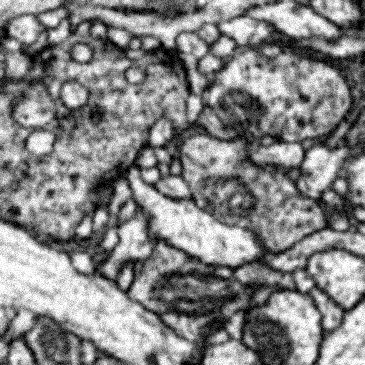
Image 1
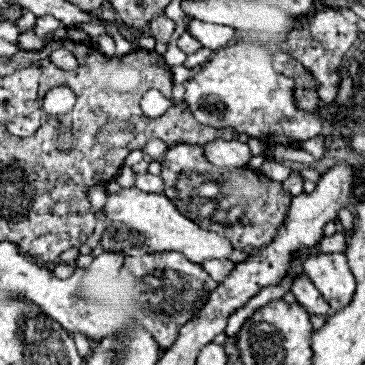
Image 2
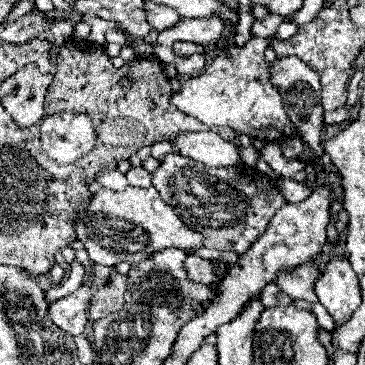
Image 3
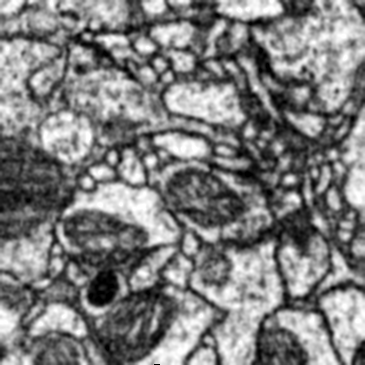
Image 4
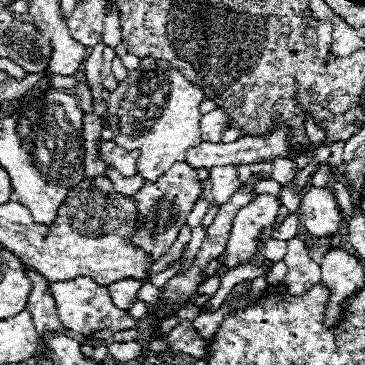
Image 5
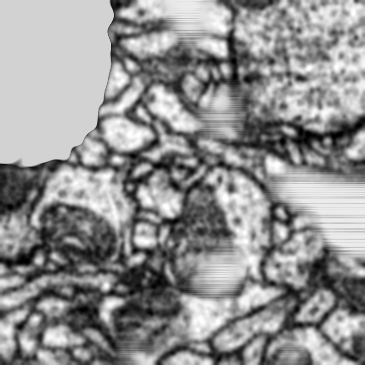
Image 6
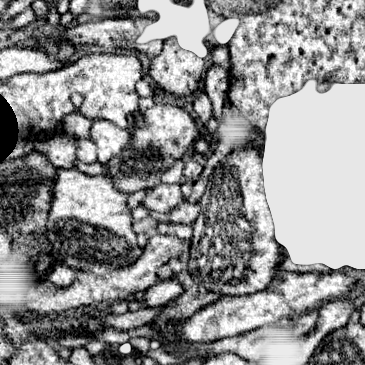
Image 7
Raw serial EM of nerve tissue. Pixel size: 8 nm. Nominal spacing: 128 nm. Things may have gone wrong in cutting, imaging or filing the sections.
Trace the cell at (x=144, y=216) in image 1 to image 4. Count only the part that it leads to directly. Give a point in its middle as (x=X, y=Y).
(x=59, y=317)

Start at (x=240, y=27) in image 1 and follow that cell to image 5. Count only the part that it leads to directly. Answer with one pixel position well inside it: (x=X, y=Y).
(x=322, y=218)

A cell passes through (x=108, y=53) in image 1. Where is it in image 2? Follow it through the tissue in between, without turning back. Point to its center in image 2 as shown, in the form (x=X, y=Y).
(x=22, y=189)

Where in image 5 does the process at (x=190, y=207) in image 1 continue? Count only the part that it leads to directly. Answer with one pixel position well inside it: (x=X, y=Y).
(x=154, y=112)

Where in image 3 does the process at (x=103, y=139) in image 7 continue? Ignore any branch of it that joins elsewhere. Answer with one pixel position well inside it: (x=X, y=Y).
(x=213, y=150)

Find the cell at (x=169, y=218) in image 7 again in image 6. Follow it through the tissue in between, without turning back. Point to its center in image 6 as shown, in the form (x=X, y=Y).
(x=187, y=184)

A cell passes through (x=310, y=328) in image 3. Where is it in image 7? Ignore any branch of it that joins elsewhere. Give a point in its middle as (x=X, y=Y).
(x=354, y=363)

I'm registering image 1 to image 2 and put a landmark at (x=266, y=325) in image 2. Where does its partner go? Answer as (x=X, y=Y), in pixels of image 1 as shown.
(x=277, y=325)

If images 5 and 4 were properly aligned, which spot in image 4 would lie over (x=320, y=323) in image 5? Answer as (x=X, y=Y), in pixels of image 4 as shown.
(x=267, y=17)

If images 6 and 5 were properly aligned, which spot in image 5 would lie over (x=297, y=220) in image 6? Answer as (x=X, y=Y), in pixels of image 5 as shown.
(x=124, y=311)

